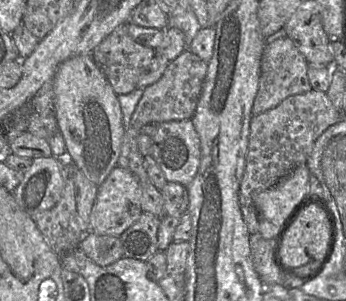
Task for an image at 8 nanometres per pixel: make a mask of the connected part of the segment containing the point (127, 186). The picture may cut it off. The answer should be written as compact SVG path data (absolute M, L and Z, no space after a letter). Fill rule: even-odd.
M116 166L98 186L96 200L90 214L89 232L119 237L138 220L142 212L137 179L129 170Z

